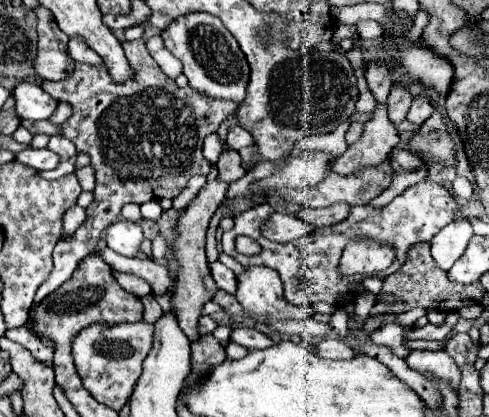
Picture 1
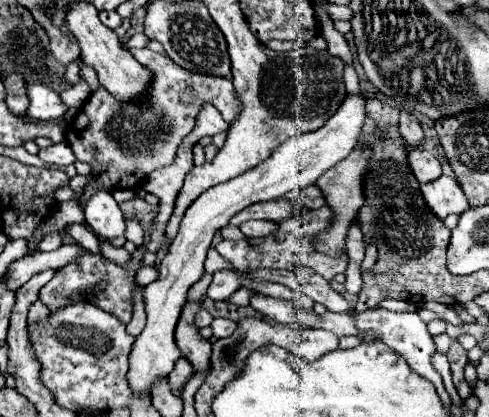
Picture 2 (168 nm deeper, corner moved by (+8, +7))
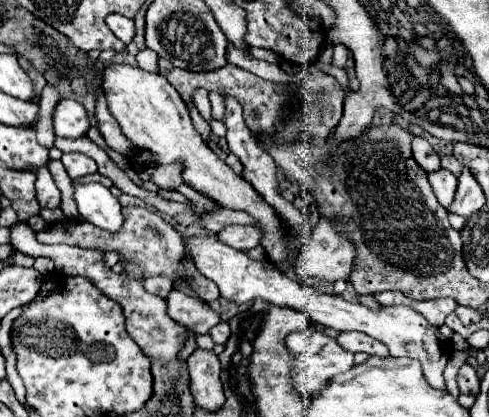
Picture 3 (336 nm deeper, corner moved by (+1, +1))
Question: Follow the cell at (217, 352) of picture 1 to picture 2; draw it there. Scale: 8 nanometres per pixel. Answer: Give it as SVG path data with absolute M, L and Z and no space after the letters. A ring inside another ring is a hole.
M178 359L178 363L176 363L174 371L170 373L170 387L172 387L174 395L178 395L178 397L180 397L184 383L186 383L192 375L194 375L192 365L190 365L188 361L184 361L184 359Z

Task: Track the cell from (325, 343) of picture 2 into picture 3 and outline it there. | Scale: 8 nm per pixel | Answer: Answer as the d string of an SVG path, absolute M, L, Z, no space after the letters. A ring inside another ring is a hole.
M311 329L295 331L295 333L287 335L285 345L297 357L297 365L295 365L297 393L307 399L311 399L311 395L317 395L331 377L351 369L351 365L353 365L353 353L339 347L339 343L335 339L323 335L321 331L311 331Z

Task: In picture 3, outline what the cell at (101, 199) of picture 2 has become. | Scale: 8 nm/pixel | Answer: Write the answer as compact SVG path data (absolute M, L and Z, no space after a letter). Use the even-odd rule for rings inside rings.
M99 183L75 185L75 201L79 213L95 227L109 233L117 233L123 227L121 203L115 199L107 187Z

